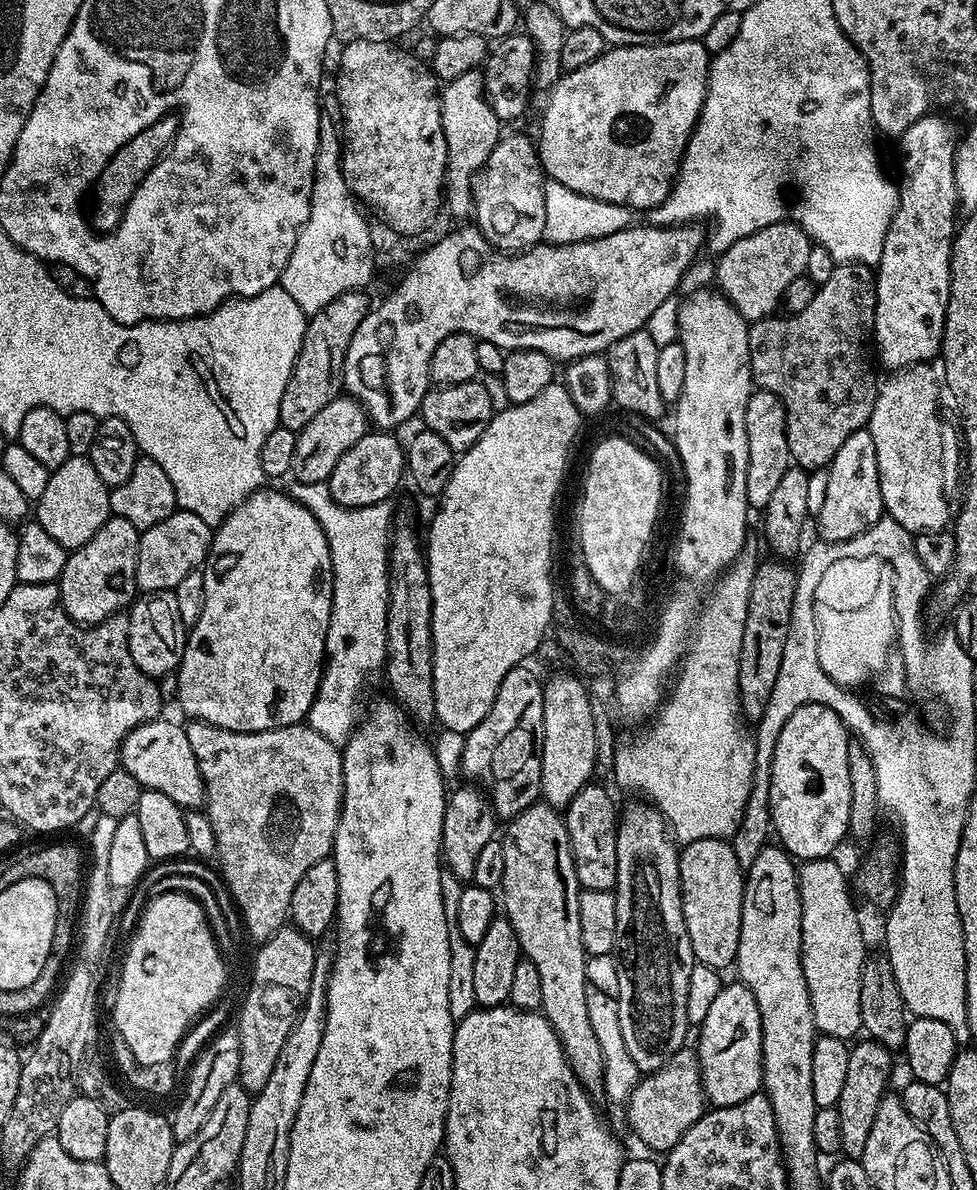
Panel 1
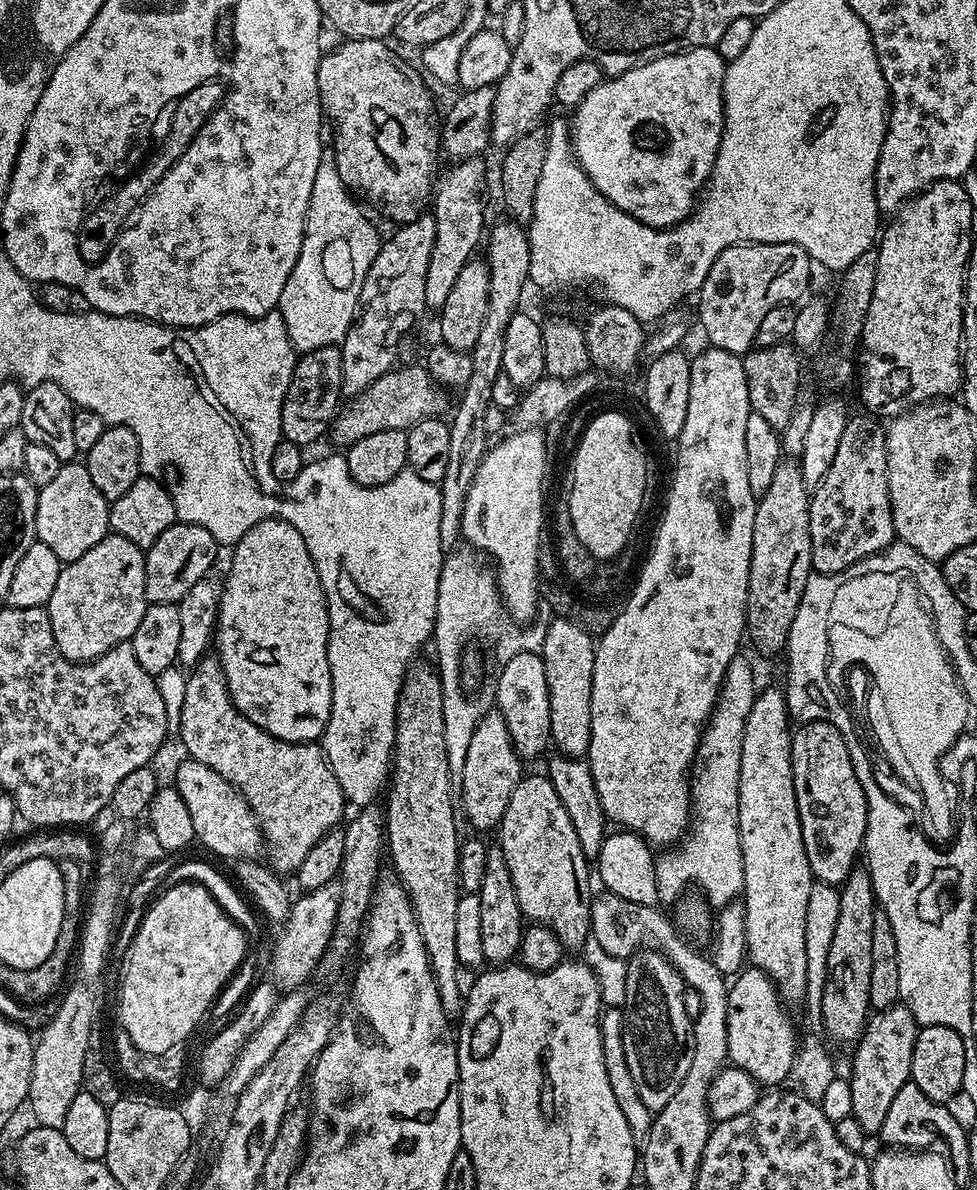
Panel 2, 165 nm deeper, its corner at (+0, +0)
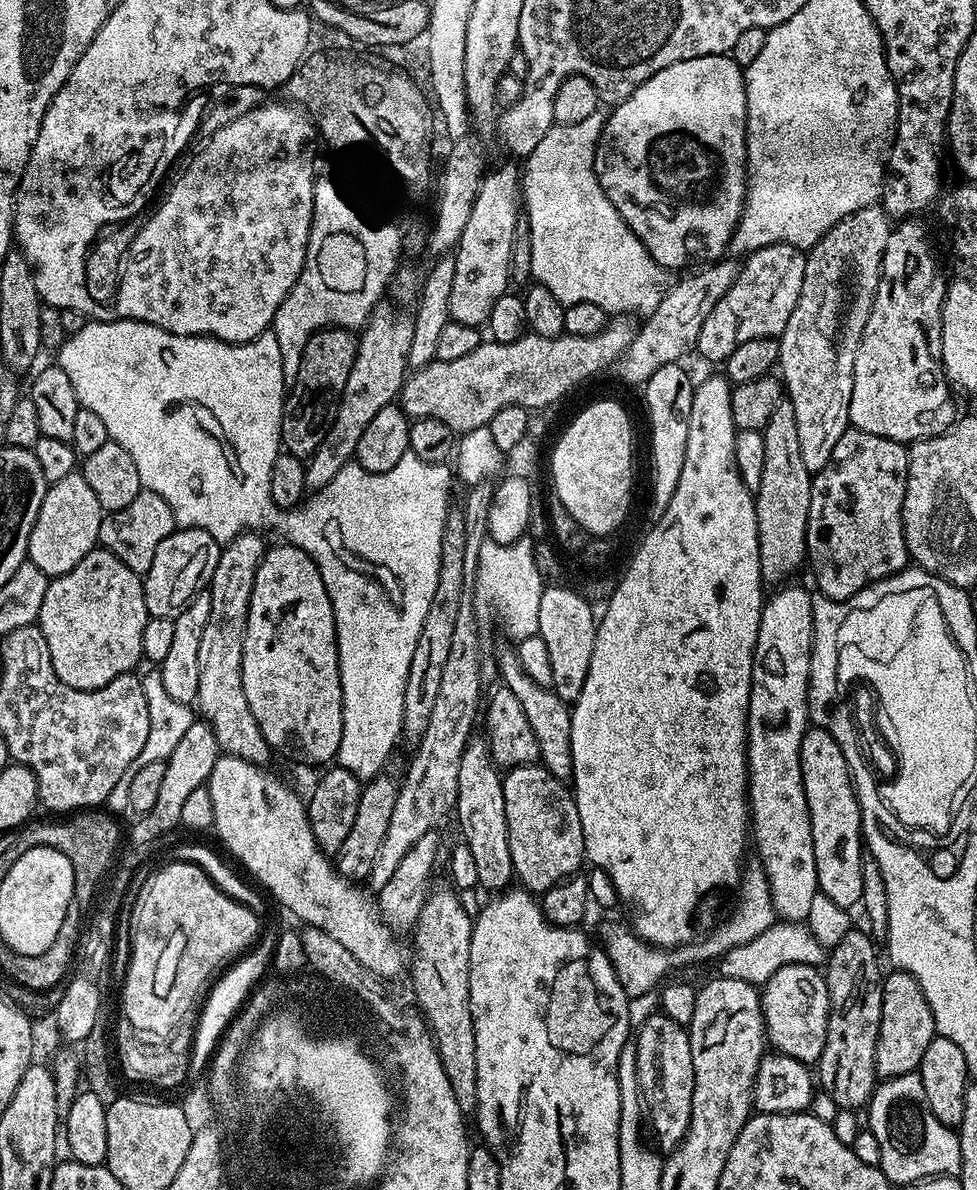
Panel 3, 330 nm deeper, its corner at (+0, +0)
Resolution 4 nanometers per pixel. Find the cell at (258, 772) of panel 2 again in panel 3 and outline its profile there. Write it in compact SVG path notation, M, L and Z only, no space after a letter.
M256 530L243 532L221 547L218 566L214 566L212 582L206 589L210 594L210 618L198 645L198 694L194 704L198 712L200 707L199 715L214 730L221 753L264 766L270 749L242 686L242 646L250 614L250 594L254 590L254 574L266 551L266 543L260 536L263 535Z

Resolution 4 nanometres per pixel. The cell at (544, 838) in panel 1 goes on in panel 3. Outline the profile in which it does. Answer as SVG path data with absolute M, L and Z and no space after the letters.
M539 763L524 764L513 768L503 777L506 798L506 826L510 830L510 858L515 879L527 891L542 894L550 886L577 875L580 863L585 863L584 839L582 838L582 818L578 818L575 795L565 781L554 778Z

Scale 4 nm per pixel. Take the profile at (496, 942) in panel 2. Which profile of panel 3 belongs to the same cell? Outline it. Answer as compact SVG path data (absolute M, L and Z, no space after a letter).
M474 734L462 750L462 763L458 765L458 798L454 820L460 823L459 839L470 846L474 866L478 870L478 885L496 894L513 883L510 858L510 830L506 826L506 798L501 769L490 754L490 746L483 735Z

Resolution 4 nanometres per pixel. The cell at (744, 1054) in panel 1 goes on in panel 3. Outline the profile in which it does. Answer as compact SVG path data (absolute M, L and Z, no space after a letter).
M807 959L780 963L771 968L766 978L755 985L757 1023L761 1039L773 1056L790 1058L790 1062L805 1066L815 1065L822 1054L824 1041L824 1016L827 1002L824 1000L824 982L819 971L808 965Z

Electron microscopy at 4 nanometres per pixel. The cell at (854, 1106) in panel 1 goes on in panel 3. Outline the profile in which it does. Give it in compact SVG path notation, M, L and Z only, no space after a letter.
M889 971L882 986L882 1006L878 1006L878 1034L874 1038L872 1063L873 1085L883 1086L894 1082L894 1078L915 1072L918 1058L922 1058L922 1050L933 1035L930 1010L926 1008L918 986L914 986L906 974Z

